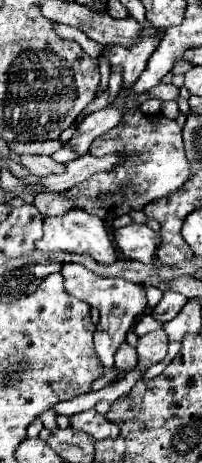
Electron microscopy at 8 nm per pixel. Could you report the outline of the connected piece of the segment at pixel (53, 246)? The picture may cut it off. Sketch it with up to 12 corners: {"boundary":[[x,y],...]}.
{"boundary":[[71,210],[43,222],[43,252],[117,262],[95,214]]}

